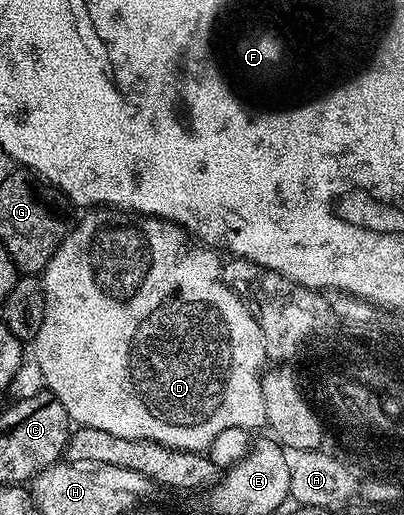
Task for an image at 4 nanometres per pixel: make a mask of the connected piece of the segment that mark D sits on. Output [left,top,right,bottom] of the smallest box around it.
[32,206,268,453]

